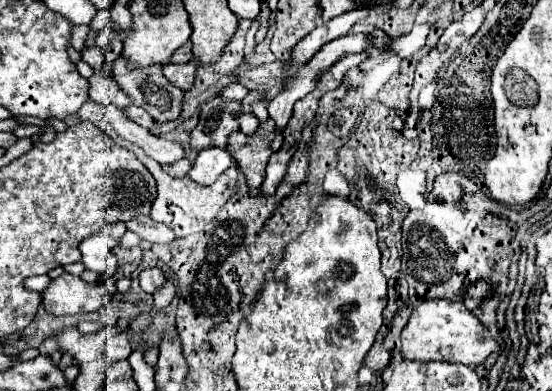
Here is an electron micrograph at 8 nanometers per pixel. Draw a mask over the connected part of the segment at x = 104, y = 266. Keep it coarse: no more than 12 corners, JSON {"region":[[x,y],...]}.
{"region":[[108,232],[92,234],[80,244],[88,270],[110,278],[116,272]]}

